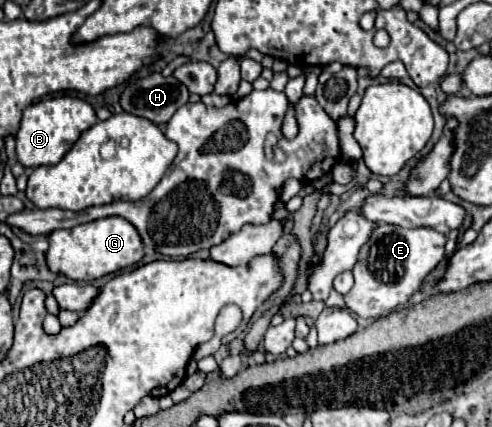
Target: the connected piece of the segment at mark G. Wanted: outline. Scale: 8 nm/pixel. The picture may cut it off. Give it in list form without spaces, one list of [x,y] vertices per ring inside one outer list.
[[[109,216],[101,220],[93,220],[81,226],[75,226],[71,230],[55,230],[47,236],[49,250],[47,250],[47,266],[55,274],[65,274],[71,280],[79,282],[93,282],[101,276],[115,274],[123,268],[129,268],[145,256],[141,236],[137,234],[137,228],[121,218],[121,216]]]

